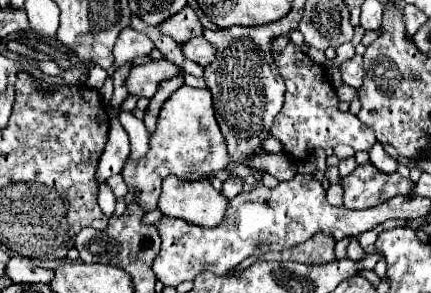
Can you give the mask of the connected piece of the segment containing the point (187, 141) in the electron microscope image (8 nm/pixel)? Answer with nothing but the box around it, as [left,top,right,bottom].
[121,85,231,211]

